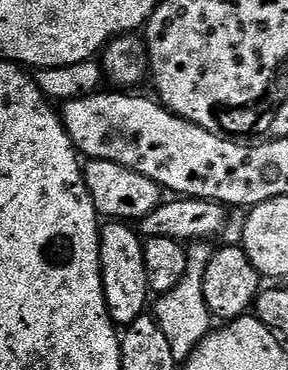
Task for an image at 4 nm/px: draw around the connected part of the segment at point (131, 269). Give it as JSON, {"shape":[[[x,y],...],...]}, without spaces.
{"shape":[[[108,222],[100,230],[100,273],[108,313],[112,323],[127,326],[145,315],[149,307],[150,289],[147,282],[145,241],[139,231],[128,222]]]}

